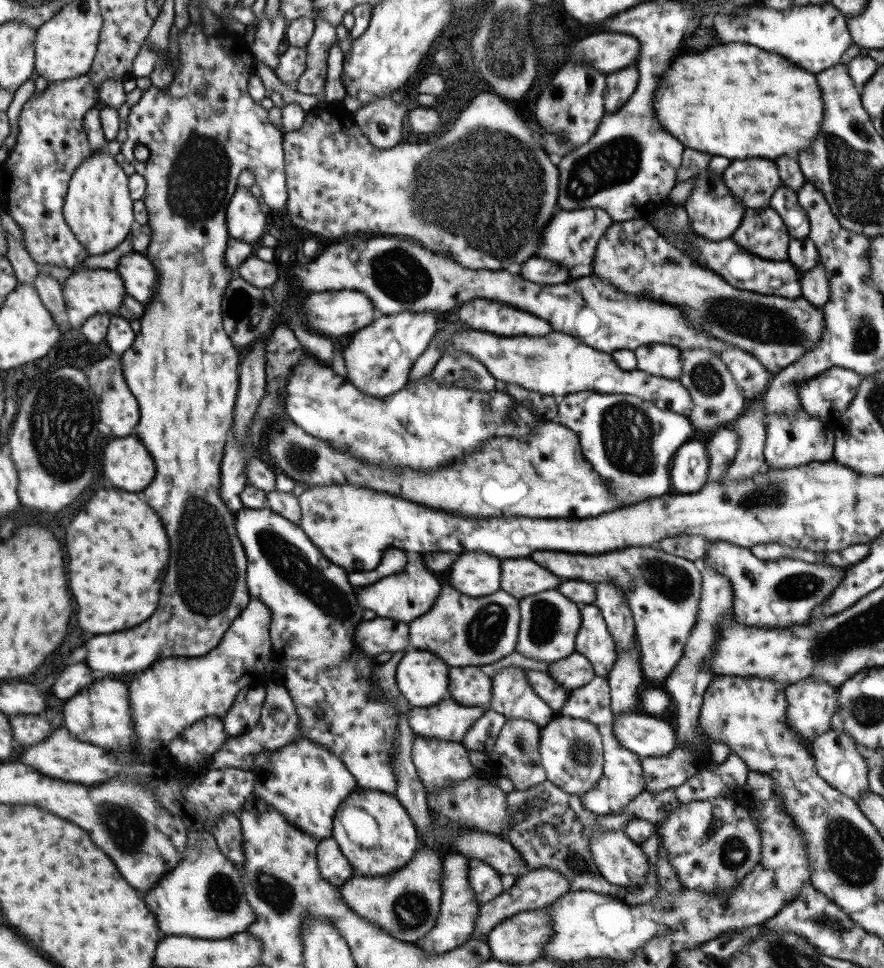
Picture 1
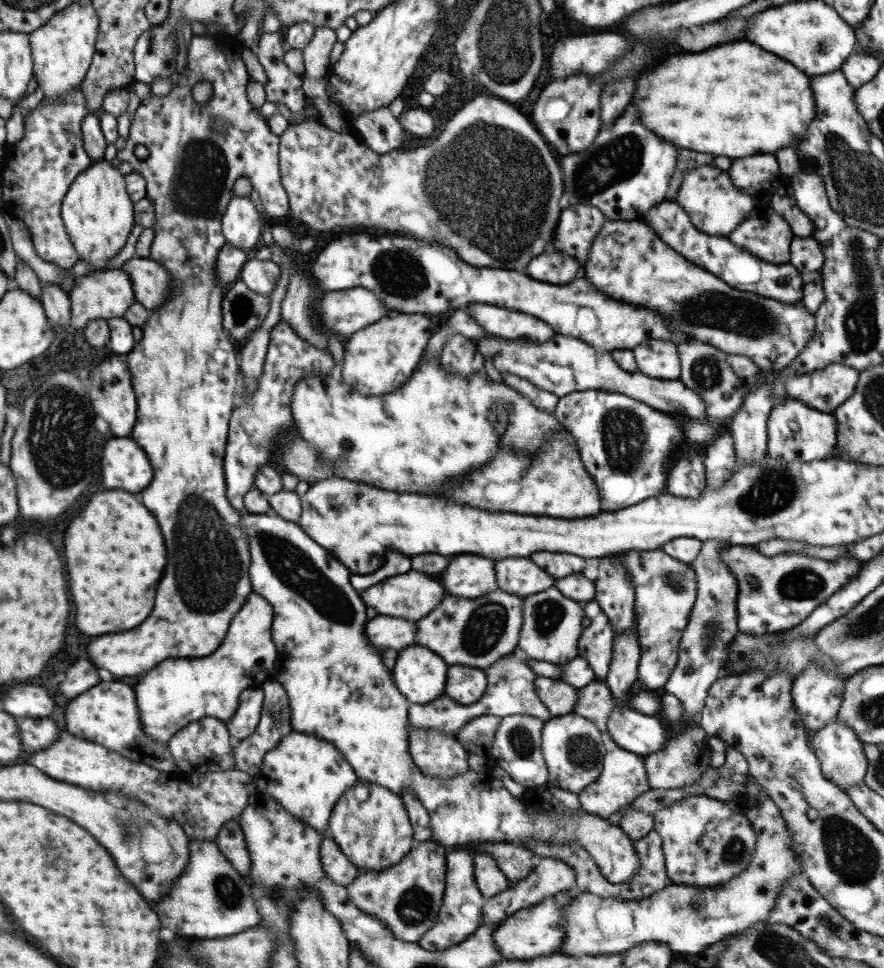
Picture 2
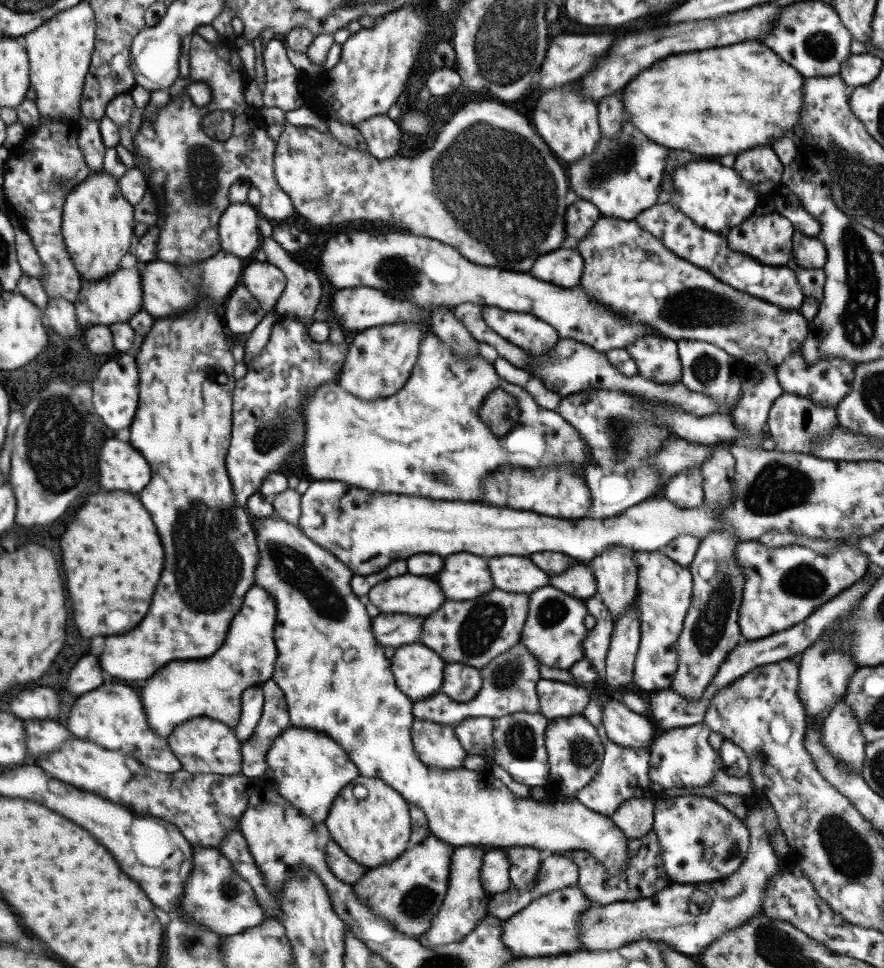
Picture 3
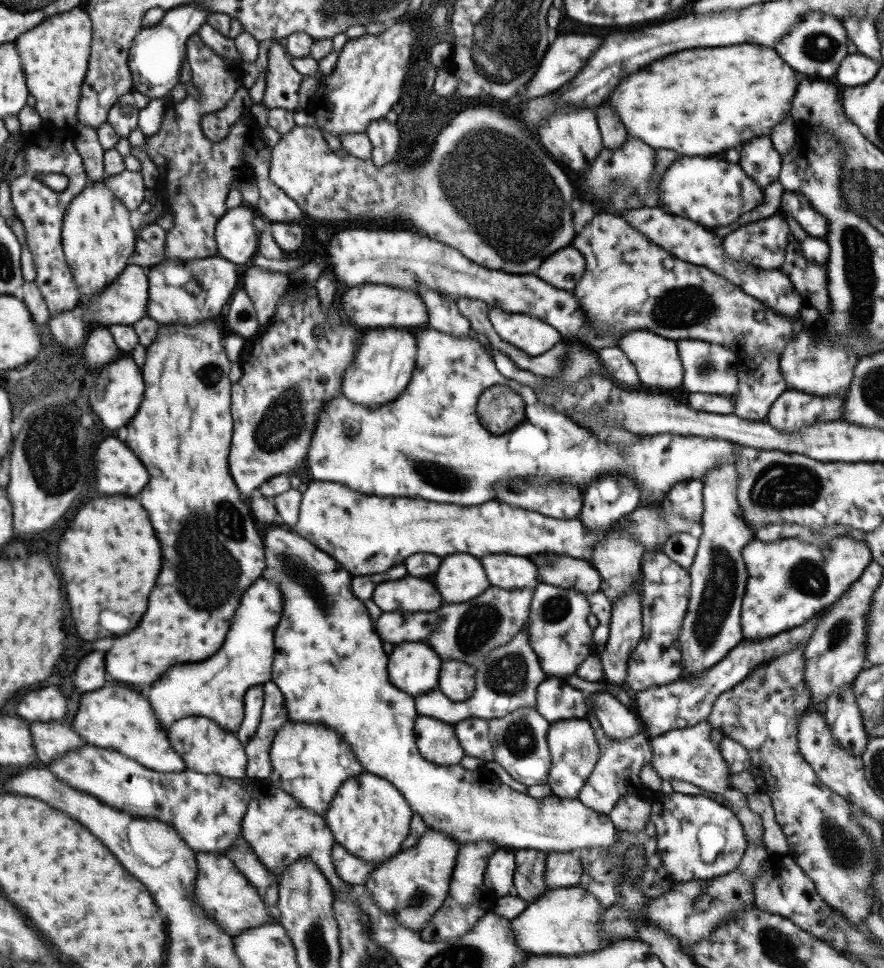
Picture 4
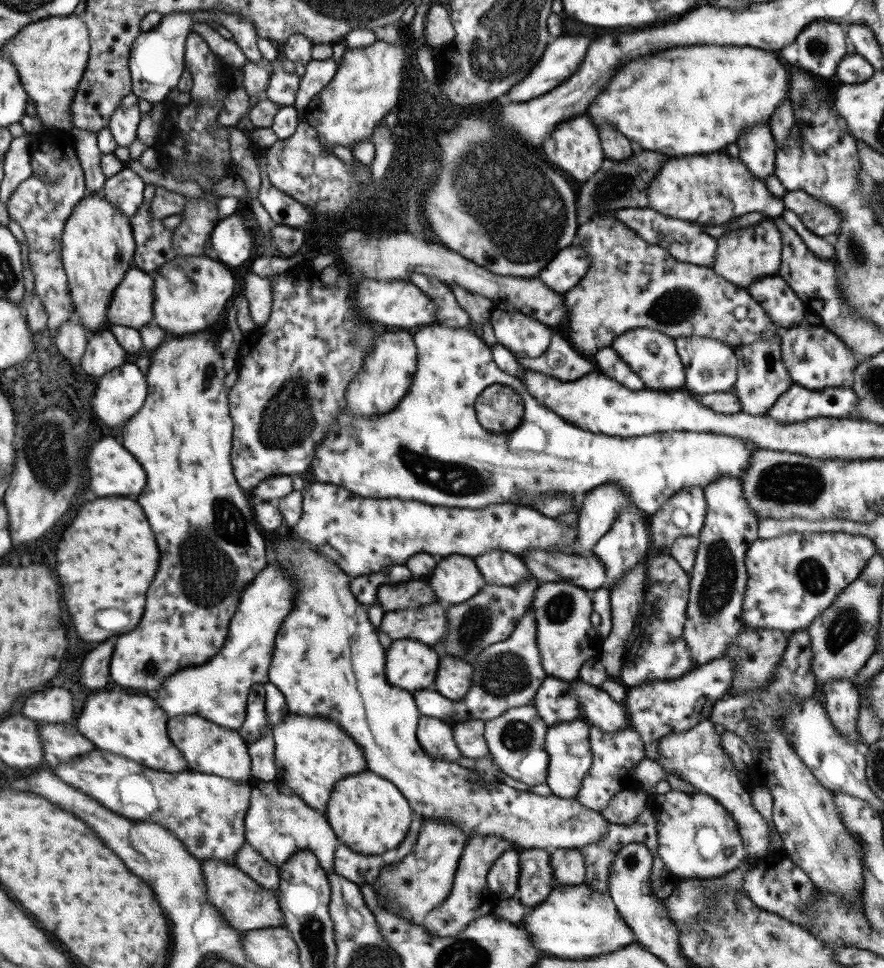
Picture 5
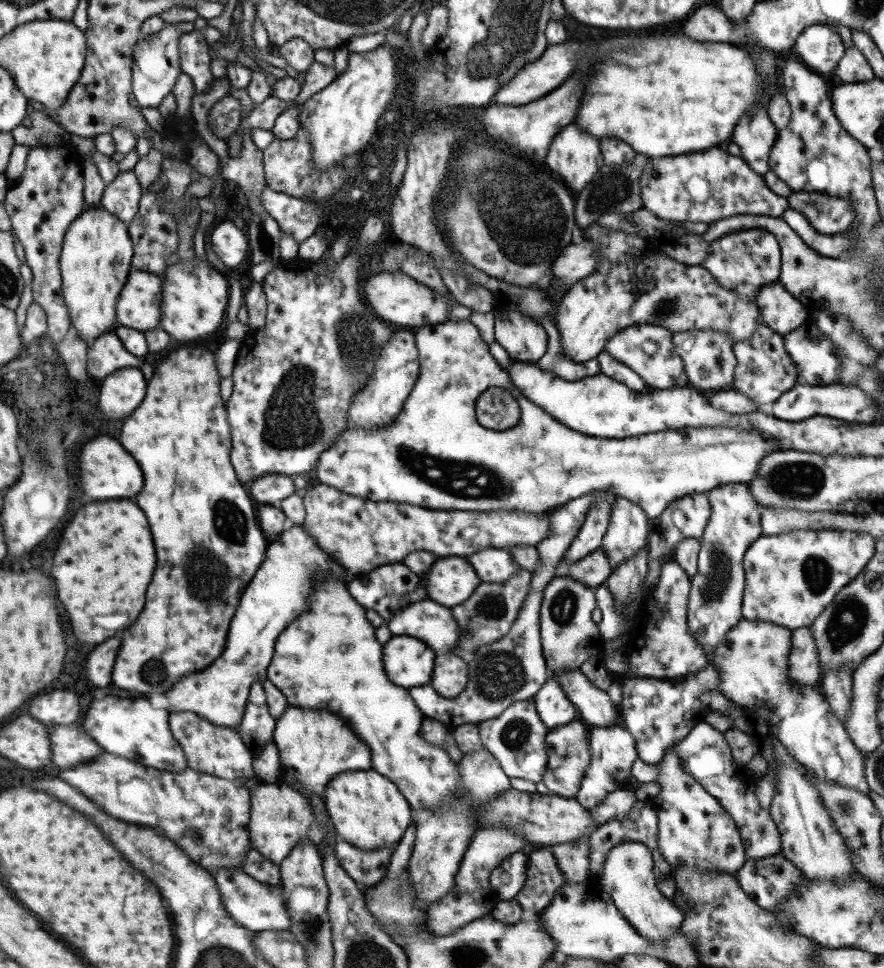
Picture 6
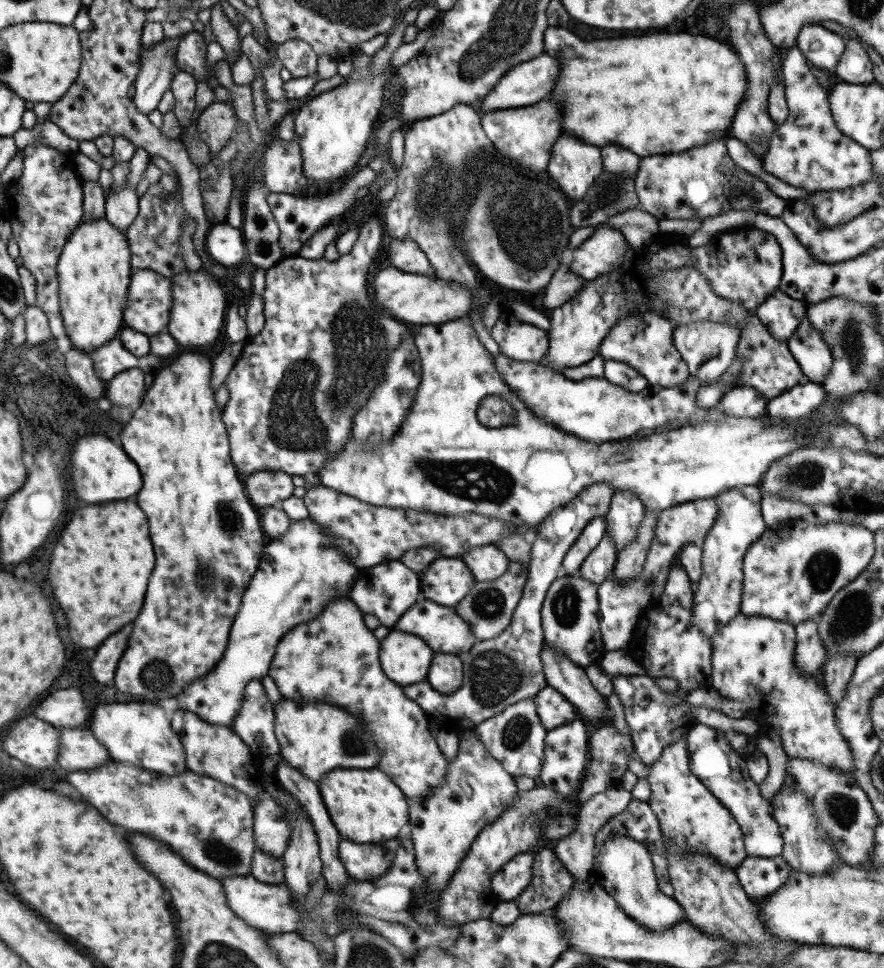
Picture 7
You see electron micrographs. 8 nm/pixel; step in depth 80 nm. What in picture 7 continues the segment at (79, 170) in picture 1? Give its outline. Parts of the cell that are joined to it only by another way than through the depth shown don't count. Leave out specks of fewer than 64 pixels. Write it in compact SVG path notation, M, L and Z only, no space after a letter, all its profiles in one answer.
M104 216L90 221L82 220L62 246L56 264L59 308L65 336L74 349L88 354L103 343L108 343L112 338L117 338L118 332L124 328L121 313L132 273L130 257L128 242L123 232L115 228Z

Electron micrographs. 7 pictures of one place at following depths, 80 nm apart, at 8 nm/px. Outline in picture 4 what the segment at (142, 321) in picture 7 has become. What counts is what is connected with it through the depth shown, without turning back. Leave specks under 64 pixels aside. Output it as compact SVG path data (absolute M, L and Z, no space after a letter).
M127 265L107 287L103 287L89 302L79 302L82 321L92 326L131 325L146 315L147 275L139 265Z

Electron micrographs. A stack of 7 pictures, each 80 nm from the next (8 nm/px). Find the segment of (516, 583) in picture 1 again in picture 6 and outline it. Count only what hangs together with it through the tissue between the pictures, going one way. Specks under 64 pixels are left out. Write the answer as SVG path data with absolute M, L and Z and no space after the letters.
M483 548L467 560L480 583L505 583L519 568L506 549Z

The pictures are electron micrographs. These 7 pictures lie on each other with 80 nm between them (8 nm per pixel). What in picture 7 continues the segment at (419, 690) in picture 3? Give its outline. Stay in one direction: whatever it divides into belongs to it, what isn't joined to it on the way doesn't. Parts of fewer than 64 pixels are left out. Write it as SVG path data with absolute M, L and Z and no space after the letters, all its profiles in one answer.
M389 632L379 644L381 670L400 687L425 680L431 656L421 638L403 632Z

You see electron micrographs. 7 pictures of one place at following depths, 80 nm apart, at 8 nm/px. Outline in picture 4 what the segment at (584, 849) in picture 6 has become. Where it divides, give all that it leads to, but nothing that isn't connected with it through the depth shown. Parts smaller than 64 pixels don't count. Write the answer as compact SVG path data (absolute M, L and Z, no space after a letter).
M548 852L544 865L545 891L577 885L580 881L582 868L576 852Z

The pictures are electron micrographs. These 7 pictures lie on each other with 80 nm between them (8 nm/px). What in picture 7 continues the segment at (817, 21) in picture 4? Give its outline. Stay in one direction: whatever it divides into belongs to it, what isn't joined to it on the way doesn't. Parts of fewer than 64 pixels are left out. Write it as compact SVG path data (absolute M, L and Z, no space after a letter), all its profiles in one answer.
M819 24L803 25L796 36L794 46L797 47L805 57L808 64L819 68L821 71L832 71L837 64L844 49L845 40L839 35L826 30Z

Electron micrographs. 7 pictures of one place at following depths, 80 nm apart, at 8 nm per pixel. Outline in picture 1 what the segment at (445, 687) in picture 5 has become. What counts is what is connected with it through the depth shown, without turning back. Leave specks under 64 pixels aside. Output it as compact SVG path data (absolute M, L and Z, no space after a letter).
M480 667L449 668L449 698L461 706L486 708L491 696L491 681Z

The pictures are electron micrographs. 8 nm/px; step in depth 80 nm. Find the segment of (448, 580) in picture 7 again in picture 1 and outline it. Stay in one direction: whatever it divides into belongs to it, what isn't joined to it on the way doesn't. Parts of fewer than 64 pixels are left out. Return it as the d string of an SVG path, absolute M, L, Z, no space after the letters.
M485 552L461 554L449 568L449 586L461 594L487 596L499 590L499 560Z

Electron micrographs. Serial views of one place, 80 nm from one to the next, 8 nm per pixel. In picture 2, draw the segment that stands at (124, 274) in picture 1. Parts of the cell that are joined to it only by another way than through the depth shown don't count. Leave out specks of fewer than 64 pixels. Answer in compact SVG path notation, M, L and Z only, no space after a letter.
M131 257L120 266L120 269L132 282L134 300L147 311L155 311L170 297L170 274L153 260Z

